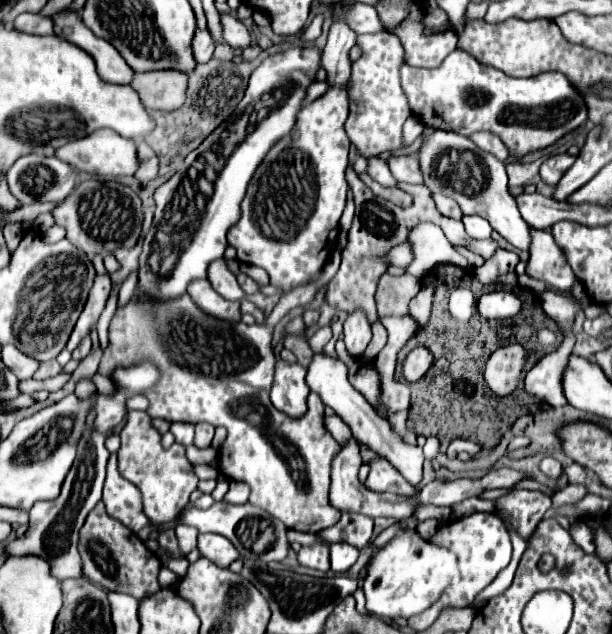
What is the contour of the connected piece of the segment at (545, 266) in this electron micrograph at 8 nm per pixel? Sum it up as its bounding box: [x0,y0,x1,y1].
[526,230,578,292]

